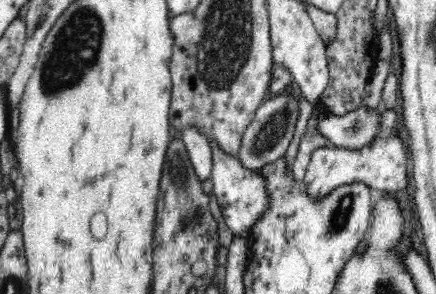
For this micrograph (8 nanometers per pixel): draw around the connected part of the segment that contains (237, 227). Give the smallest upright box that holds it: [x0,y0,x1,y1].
[207,138,268,237]

